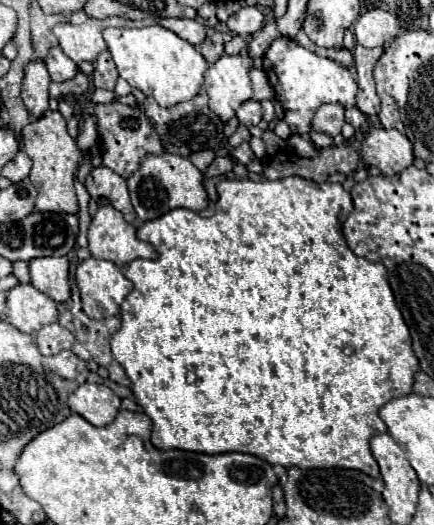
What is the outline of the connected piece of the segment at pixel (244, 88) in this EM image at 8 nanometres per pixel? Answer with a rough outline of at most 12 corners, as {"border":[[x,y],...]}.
{"border":[[223,54],[205,72],[211,110],[229,120],[253,98],[261,58]]}

